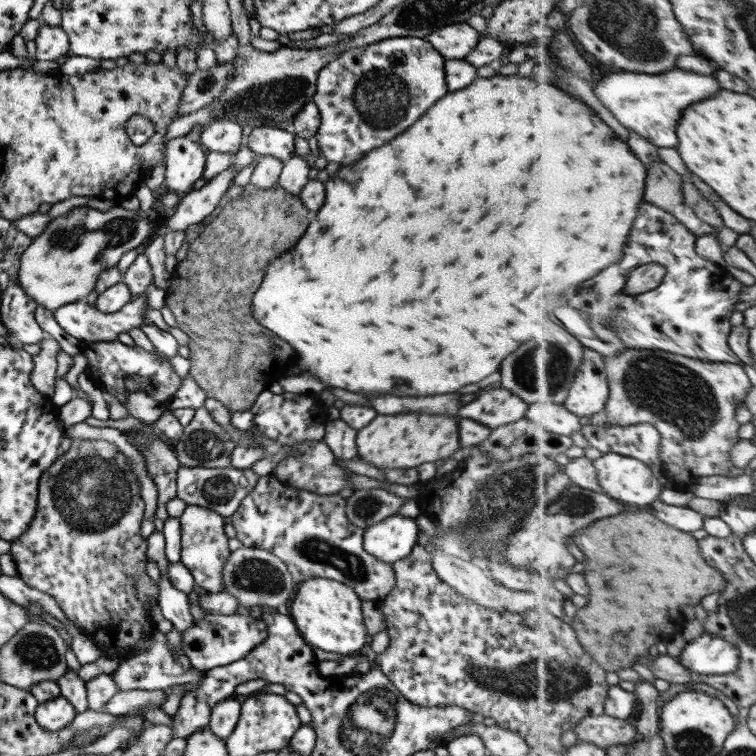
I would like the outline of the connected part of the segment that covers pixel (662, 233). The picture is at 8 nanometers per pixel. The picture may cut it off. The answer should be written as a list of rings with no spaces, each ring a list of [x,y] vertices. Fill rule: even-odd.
[[[645,201],[640,205],[639,216],[632,229],[631,238],[624,250],[625,260],[613,264],[613,268],[607,268],[601,276],[595,276],[593,280],[581,284],[577,290],[581,290],[581,298],[585,300],[585,304],[573,304],[573,300],[565,300],[565,304],[555,310],[559,324],[576,336],[585,347],[596,350],[605,357],[615,356],[625,348],[639,348],[662,350],[706,361],[744,365],[728,343],[733,328],[731,316],[735,312],[735,306],[741,302],[743,284],[733,278],[725,265],[707,262],[705,258],[701,258],[700,254],[695,252],[695,240],[698,240],[698,236],[671,212],[655,204]],[[653,263],[663,264],[667,268],[668,273],[663,282],[643,295],[625,294],[623,290],[627,286],[630,273],[636,268]]]

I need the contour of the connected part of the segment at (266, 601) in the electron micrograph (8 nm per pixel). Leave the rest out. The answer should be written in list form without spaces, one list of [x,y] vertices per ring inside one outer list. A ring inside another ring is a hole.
[[[240,547],[229,551],[221,569],[221,590],[231,596],[239,596],[247,608],[260,605],[266,610],[281,606],[289,598],[289,592],[295,590],[294,582],[285,564],[271,552],[261,548]]]

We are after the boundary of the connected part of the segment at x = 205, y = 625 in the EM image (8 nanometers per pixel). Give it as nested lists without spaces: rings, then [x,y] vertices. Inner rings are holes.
[[[194,587],[186,595],[190,602],[190,612],[195,619],[193,626],[189,626],[181,633],[181,643],[179,644],[181,654],[187,658],[189,665],[195,671],[207,672],[210,669],[240,660],[247,655],[247,652],[253,650],[253,647],[257,647],[261,641],[265,640],[268,634],[265,617],[253,618],[247,614],[236,613],[223,616],[223,614],[209,614],[209,612],[205,612],[204,616],[200,617],[203,612],[199,608],[201,593],[203,593],[202,589]]]

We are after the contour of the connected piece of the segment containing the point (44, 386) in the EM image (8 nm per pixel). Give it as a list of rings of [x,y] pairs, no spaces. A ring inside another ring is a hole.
[[[51,336],[38,342],[40,350],[32,356],[33,371],[29,373],[31,384],[46,397],[53,394],[55,382],[55,356],[60,352],[58,342]]]

